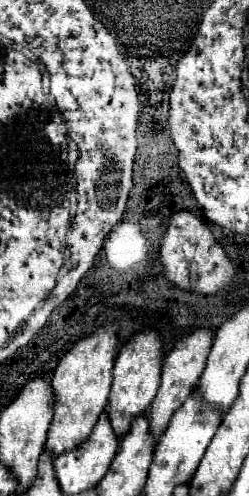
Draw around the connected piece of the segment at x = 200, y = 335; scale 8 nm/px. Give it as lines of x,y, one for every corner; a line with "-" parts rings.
199,327
193,333
181,337
175,343
175,347
171,349
171,353
165,357
161,387
159,387
159,393
157,393
157,397
155,397
153,405
151,405
151,411
149,411
149,423
151,423
153,437
161,437
163,435
165,425
169,423
169,419
173,417
173,413
181,407
181,403
193,391
195,383
199,381
199,377
201,377
201,373
205,369
205,361
207,361
211,343
213,343
213,331
207,329
207,327

